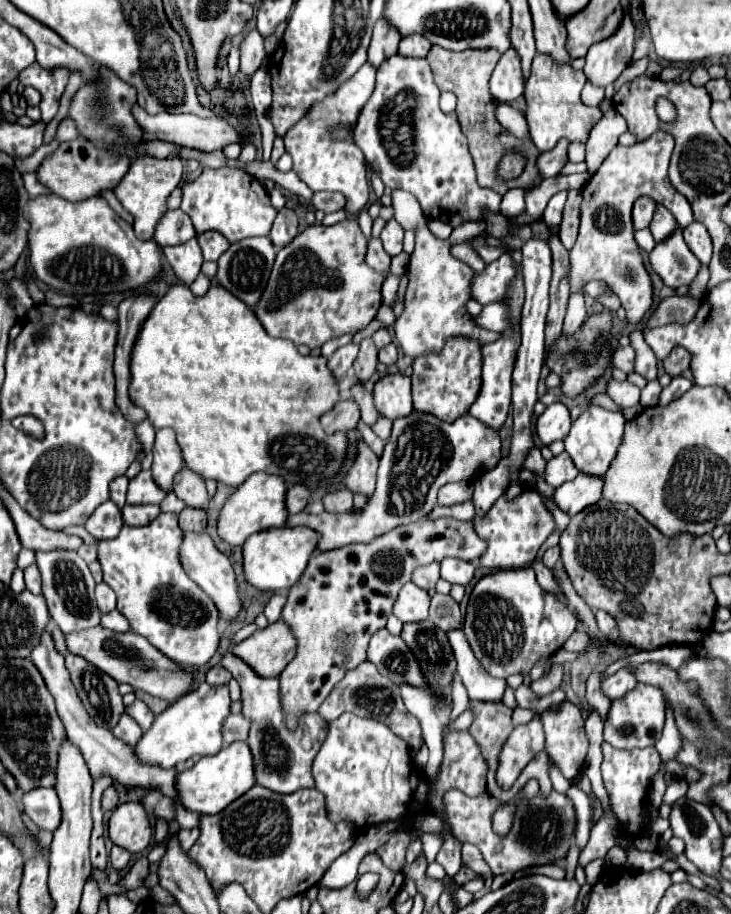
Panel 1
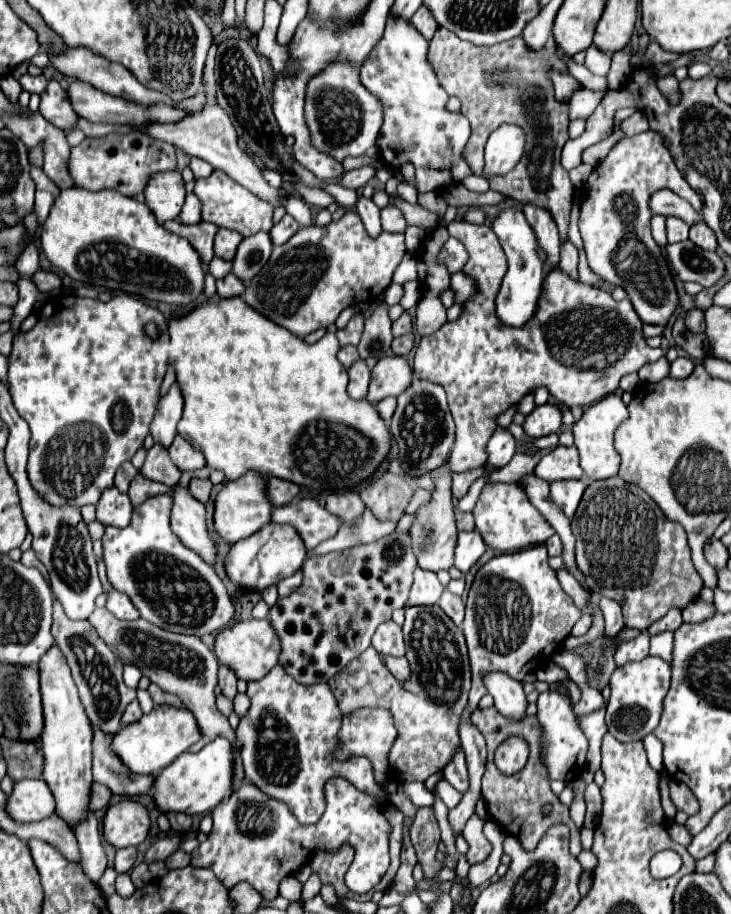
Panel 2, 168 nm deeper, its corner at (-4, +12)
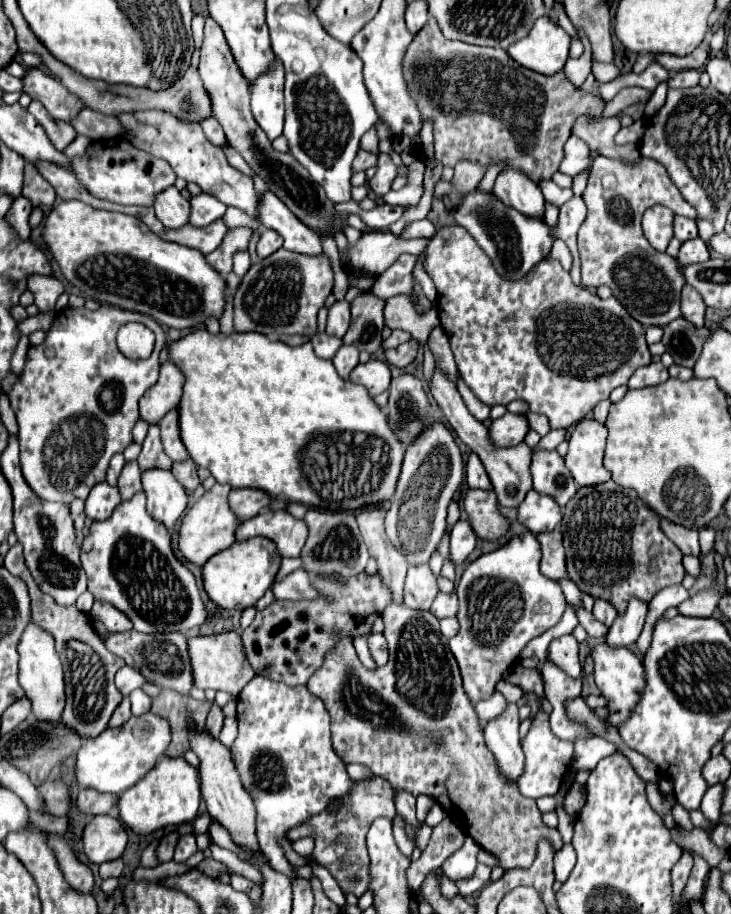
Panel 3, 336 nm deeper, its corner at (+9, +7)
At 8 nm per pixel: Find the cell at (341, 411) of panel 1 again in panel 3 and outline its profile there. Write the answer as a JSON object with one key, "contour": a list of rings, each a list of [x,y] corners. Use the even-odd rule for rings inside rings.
{"contour":[[[342,346],[332,362],[334,362],[338,376],[342,380],[348,380],[352,368],[356,368],[356,364],[358,364],[358,350],[354,346]]]}

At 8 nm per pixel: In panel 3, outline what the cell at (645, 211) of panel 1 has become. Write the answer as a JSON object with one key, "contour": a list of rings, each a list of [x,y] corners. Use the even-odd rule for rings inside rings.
{"contour":[[[674,216],[672,228],[674,228],[674,236],[676,236],[680,242],[684,242],[684,240],[690,240],[690,238],[696,238],[696,236],[698,236],[698,228],[696,228],[696,222],[694,222],[692,218]]]}

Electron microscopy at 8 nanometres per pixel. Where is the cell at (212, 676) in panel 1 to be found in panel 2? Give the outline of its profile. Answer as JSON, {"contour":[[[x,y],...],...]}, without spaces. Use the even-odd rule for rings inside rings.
{"contour":[[[219,667],[219,687],[221,687],[221,693],[227,697],[227,699],[235,699],[237,695],[237,677],[231,675],[231,671],[227,667]]]}

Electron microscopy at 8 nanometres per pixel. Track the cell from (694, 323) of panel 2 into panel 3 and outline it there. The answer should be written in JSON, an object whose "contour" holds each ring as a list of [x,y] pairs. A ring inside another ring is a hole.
{"contour":[[[688,284],[682,288],[682,304],[680,304],[680,310],[682,310],[682,318],[692,322],[696,328],[704,326],[704,302],[700,298],[700,294],[690,288]]]}

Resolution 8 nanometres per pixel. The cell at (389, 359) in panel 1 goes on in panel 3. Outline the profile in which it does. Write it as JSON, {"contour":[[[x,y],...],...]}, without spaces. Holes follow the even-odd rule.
{"contour":[[[412,338],[412,340],[400,344],[398,348],[386,350],[384,356],[386,356],[388,364],[394,364],[394,366],[398,366],[398,368],[404,368],[404,366],[408,366],[408,364],[414,360],[416,350],[418,350],[418,342]]]}

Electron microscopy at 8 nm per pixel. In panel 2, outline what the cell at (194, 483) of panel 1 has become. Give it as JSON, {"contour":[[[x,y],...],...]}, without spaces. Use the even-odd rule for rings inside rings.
{"contour":[[[179,433],[175,435],[175,441],[169,447],[169,455],[181,471],[197,471],[205,467],[205,457],[201,455],[201,451],[195,451],[195,447],[185,441]]]}

